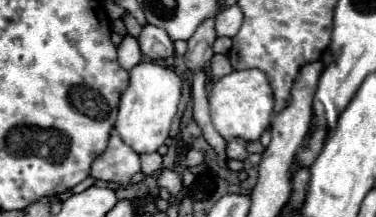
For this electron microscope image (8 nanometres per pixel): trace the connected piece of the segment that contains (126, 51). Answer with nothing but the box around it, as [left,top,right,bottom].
[117,35,143,71]

